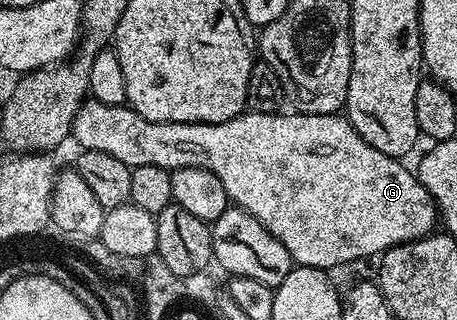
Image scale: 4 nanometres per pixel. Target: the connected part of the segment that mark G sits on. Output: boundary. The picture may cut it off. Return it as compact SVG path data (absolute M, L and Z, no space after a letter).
M87 100L83 102L74 118L72 138L73 141L79 142L79 147L82 150L108 152L108 156L116 156L116 160L124 160L124 164L131 168L155 166L168 171L179 170L180 168L204 168L208 172L212 172L212 176L216 176L216 180L220 180L220 184L224 184L224 192L228 192L231 203L237 209L246 210L256 220L260 220L260 224L264 224L264 228L268 228L268 232L272 232L272 236L276 236L276 240L280 240L284 244L284 248L288 248L291 259L300 266L311 266L317 270L330 272L335 268L347 265L349 262L361 263L365 260L364 258L370 258L373 254L381 256L386 251L391 250L393 246L399 246L417 238L424 238L435 229L440 218L438 208L434 204L433 196L424 188L424 184L418 182L417 173L411 167L409 170L408 167L401 166L403 163L399 159L389 158L384 152L376 152L376 148L372 148L372 144L368 144L368 140L364 140L360 136L360 132L356 132L356 128L351 124L349 118L341 113L282 113L251 114L243 112L237 114L235 118L229 118L223 122L153 122L131 110L129 105L105 106L99 102Z

